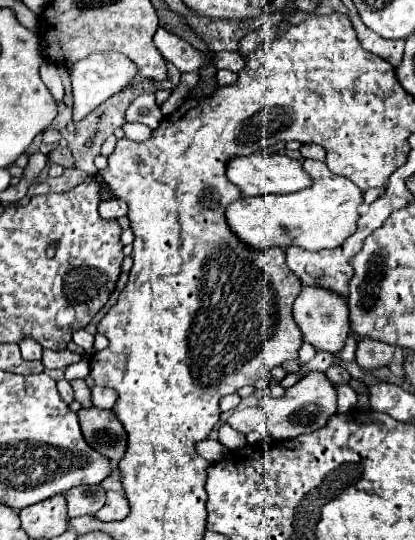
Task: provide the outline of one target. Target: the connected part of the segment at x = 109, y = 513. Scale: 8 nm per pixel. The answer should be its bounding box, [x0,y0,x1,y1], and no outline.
[96,490,130,520]

